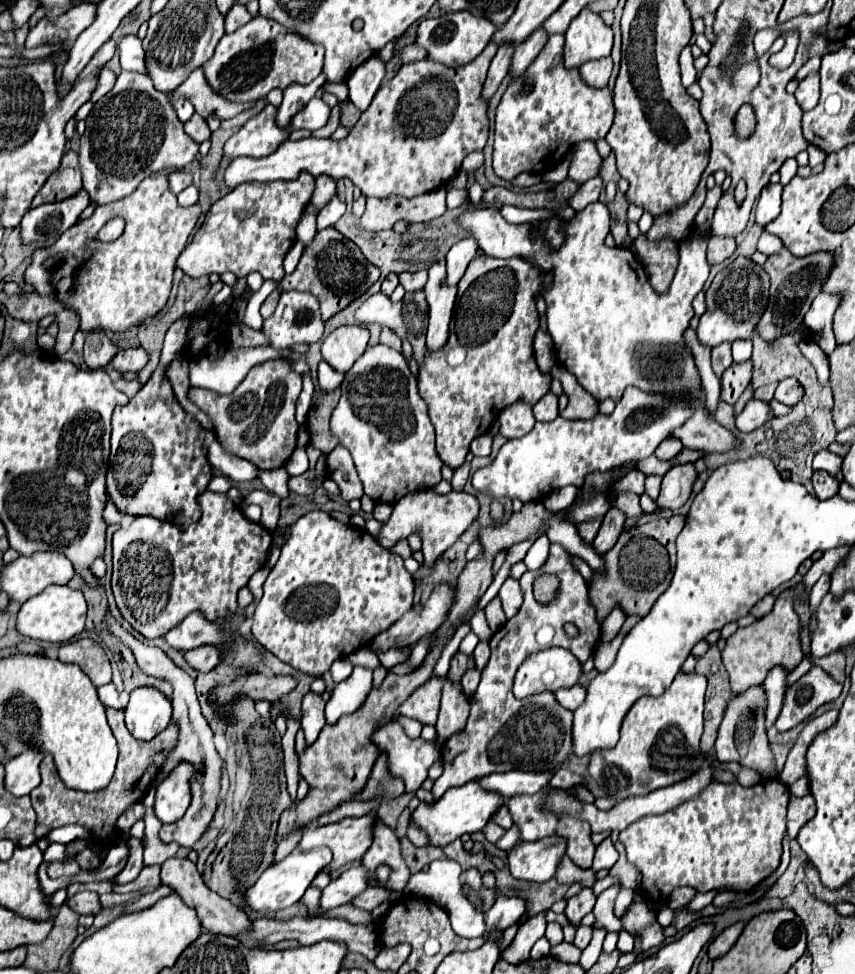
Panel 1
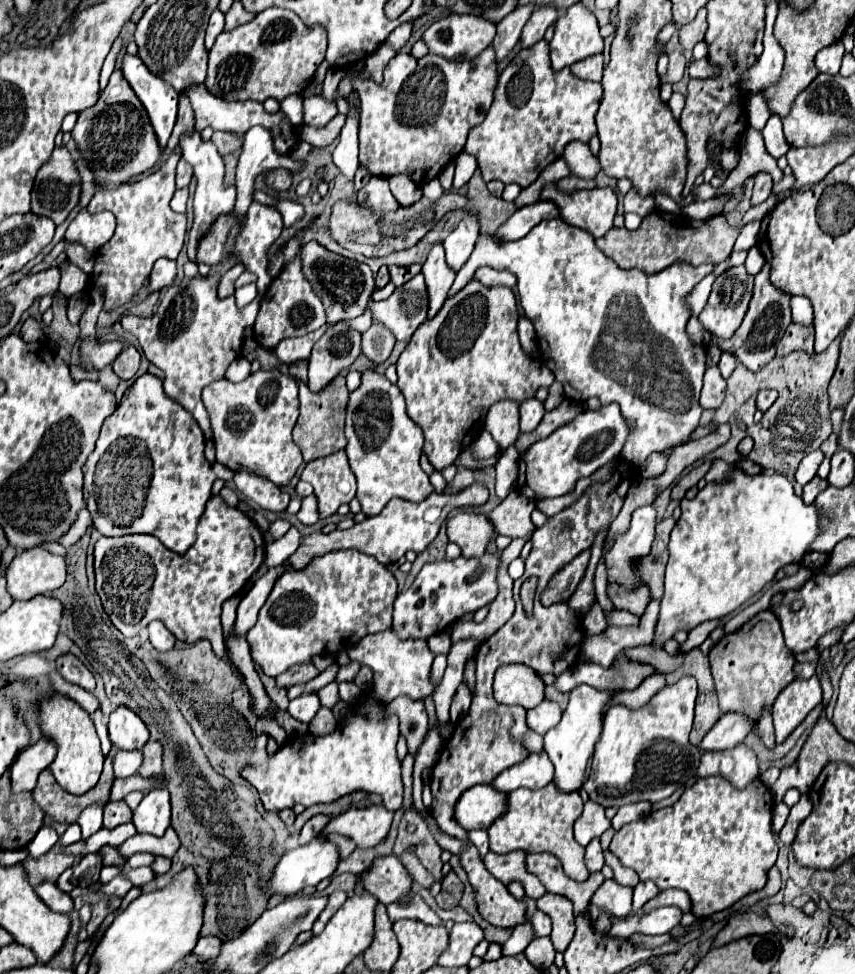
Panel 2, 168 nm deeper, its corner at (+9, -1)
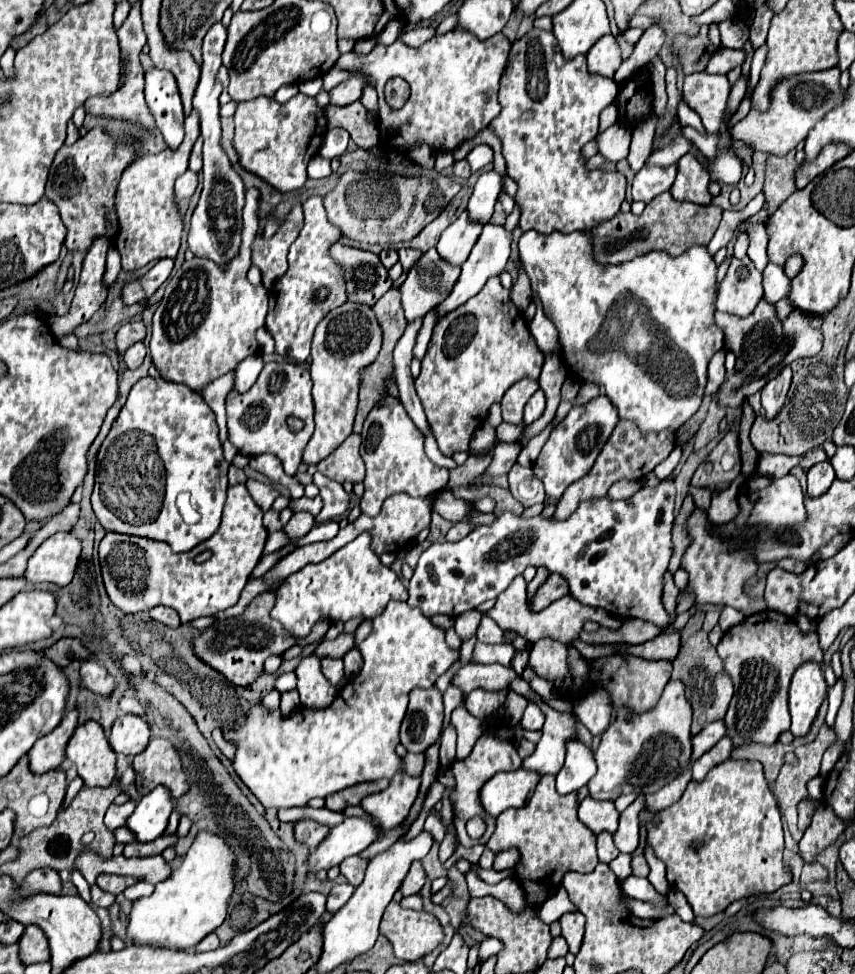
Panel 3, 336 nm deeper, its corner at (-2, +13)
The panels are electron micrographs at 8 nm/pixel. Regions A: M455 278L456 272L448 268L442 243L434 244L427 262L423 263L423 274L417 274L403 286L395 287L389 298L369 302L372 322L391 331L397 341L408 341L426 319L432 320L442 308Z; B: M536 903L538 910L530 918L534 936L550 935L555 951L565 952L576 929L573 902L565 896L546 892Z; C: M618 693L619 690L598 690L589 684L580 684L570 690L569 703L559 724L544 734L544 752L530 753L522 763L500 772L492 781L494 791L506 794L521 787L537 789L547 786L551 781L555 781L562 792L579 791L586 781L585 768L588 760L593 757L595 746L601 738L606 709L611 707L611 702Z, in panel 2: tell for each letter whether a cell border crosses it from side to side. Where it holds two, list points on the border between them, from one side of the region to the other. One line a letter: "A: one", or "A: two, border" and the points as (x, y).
A: two, border (423, 274), (427, 295), (427, 318)
B: two, border (538, 909), (542, 910), (550, 918), (550, 934)
C: two, border (543, 752), (553, 766), (554, 780)

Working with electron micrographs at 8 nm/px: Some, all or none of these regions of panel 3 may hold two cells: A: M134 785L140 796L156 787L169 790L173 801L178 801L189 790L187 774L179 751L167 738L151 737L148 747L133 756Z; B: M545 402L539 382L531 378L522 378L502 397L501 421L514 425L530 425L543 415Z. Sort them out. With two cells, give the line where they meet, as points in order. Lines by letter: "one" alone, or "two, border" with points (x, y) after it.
A: one
B: two, border (539, 389), (527, 400), (523, 407), (523, 422)

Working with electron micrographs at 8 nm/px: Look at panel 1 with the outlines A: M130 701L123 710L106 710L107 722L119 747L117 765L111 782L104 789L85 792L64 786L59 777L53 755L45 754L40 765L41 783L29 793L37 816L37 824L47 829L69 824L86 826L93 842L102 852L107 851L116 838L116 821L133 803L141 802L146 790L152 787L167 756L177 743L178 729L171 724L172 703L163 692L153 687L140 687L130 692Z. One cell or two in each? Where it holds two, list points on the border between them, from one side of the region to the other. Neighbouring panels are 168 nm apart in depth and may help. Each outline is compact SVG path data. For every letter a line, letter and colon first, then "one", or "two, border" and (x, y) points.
A: two, border (123, 709), (124, 723), (127, 730), (140, 740), (149, 740), (170, 724)

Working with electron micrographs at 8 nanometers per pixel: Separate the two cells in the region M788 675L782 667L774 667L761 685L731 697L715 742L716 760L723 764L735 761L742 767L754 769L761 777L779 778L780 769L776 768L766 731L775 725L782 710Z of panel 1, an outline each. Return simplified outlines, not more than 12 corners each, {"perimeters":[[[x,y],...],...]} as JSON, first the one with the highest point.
{"perimeters":[[[774,667],[761,686],[765,694],[765,728],[782,710],[789,672]],[[761,685],[731,697],[715,742],[735,761],[779,778]]]}

